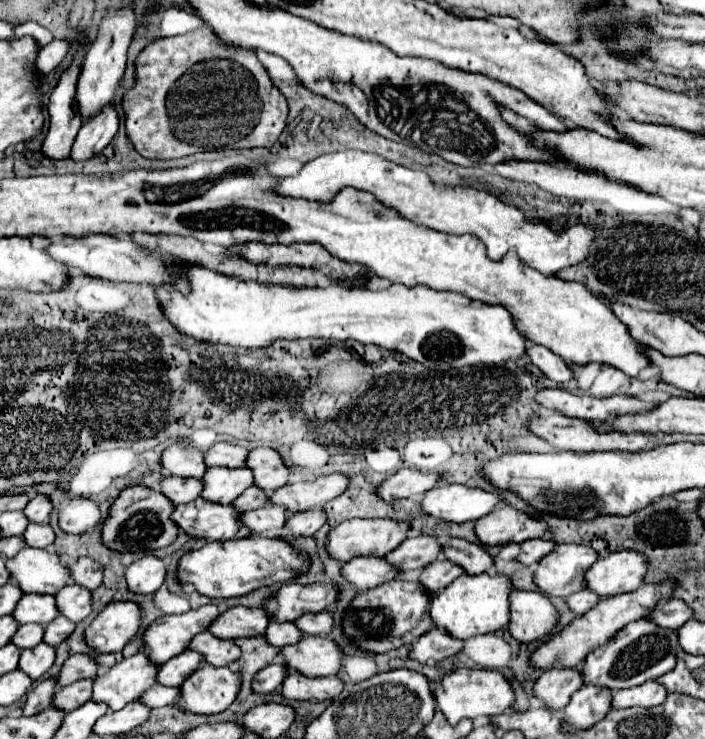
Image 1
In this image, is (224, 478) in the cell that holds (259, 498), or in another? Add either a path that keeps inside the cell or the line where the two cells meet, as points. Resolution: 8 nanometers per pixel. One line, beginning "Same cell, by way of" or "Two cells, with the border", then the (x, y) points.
Two cells, with the border (234, 504), (234, 501), (240, 495), (242, 495), (242, 493), (244, 493), (244, 491), (246, 491), (248, 487), (253, 487), (255, 484)

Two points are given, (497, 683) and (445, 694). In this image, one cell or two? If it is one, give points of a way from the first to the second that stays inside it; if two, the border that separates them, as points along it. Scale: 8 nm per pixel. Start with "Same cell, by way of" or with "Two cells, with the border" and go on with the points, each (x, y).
Same cell, by way of (472, 692)

